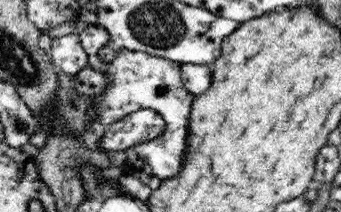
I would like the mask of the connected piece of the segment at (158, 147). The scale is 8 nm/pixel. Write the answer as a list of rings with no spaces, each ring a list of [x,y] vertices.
[[[97,22],[89,24],[77,34],[87,54],[88,65],[99,68],[103,72],[109,72],[110,84],[107,91],[99,97],[101,123],[111,126],[118,123],[119,119],[123,119],[125,115],[140,109],[152,109],[163,116],[166,127],[159,137],[138,143],[125,150],[127,162],[135,167],[132,175],[152,190],[157,189],[163,181],[169,181],[180,173],[189,151],[190,111],[195,95],[184,87],[180,74],[182,64],[153,56],[145,51],[125,48],[119,49],[113,61],[103,62],[98,56],[99,49],[110,41],[109,32],[105,30],[105,27]]]

